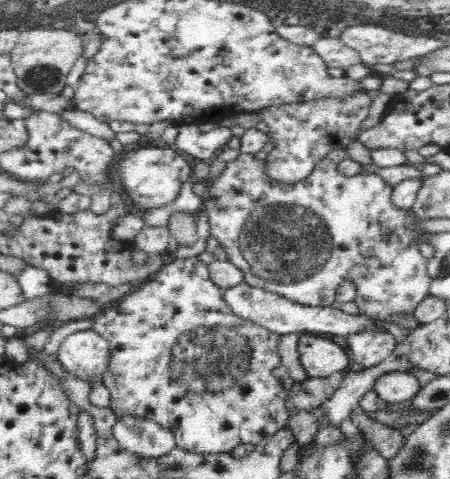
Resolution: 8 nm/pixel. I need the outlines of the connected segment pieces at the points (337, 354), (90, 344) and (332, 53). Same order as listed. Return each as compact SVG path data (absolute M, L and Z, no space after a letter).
M302 334L298 352L309 378L327 378L338 372L346 372L351 366L348 352L340 344L316 334Z
M92 329L72 333L62 341L57 360L80 381L103 383L110 360L108 339Z
M339 37L319 38L311 48L319 54L327 64L327 68L341 68L346 71L354 64L362 64L362 59L356 50L348 48Z

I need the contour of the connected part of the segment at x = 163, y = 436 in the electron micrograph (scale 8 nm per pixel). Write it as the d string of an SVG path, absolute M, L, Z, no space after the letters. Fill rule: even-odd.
M134 415L117 418L112 432L123 449L144 458L166 457L177 447L172 431L153 420Z

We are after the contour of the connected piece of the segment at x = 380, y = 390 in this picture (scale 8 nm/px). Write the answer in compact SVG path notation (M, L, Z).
M394 371L380 376L372 390L382 400L396 404L396 402L412 400L423 387L423 383L424 378L415 374L406 371Z

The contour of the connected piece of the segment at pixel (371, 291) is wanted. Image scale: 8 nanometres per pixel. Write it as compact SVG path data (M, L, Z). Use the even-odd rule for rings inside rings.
M240 153L235 161L226 162L227 167L215 181L208 181L206 197L202 202L202 207L206 210L206 215L208 215L211 236L220 243L220 246L224 249L224 253L226 253L227 260L243 273L243 282L250 286L262 288L268 292L278 293L280 297L302 304L302 306L328 307L335 301L336 291L340 285L346 281L350 281L354 283L357 289L355 302L360 308L362 315L367 315L372 319L380 319L380 321L388 321L388 323L392 324L398 324L401 320L401 315L414 317L416 308L429 296L430 284L432 282L427 272L429 261L420 251L420 244L423 242L421 237L426 236L427 233L414 231L410 227L414 222L418 222L419 220L414 212L412 212L412 209L398 209L392 203L394 186L386 183L386 180L377 173L363 174L360 172L354 176L344 176L337 169L337 164L328 157L322 158L316 164L316 168L312 170L312 174L306 180L290 182L290 184L272 180L265 173L264 163L265 160L257 159L253 154Z

